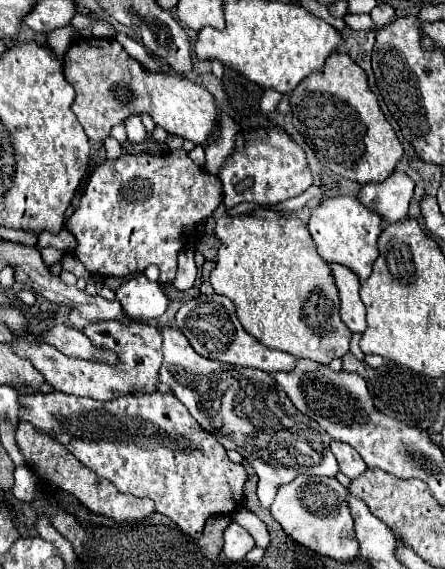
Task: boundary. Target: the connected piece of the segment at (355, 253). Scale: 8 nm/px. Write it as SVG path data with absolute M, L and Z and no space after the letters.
M337 196L325 200L311 212L309 220L309 232L321 258L325 262L337 262L341 266L351 268L361 282L369 278L373 262L379 256L377 240L381 230L383 230L381 218L375 212L367 210L355 196Z

